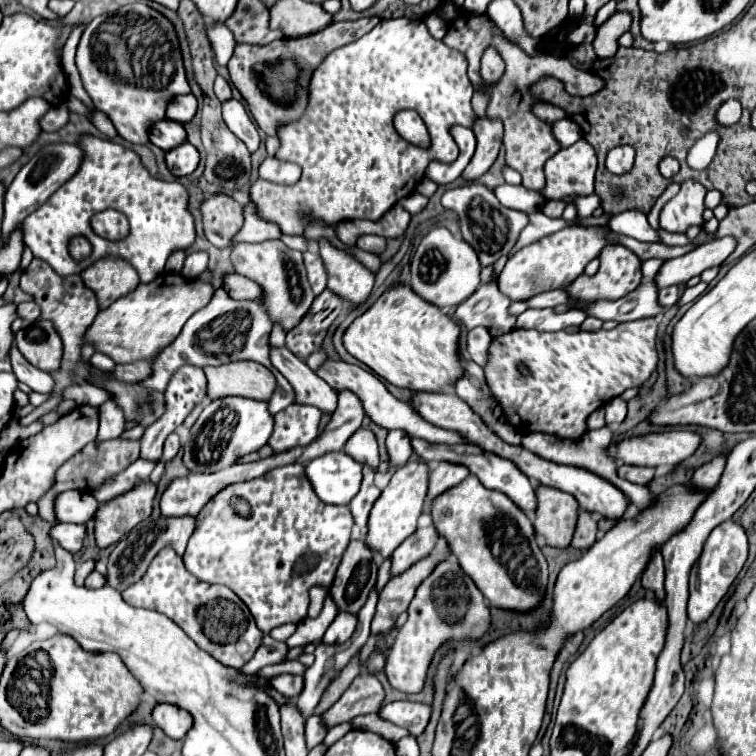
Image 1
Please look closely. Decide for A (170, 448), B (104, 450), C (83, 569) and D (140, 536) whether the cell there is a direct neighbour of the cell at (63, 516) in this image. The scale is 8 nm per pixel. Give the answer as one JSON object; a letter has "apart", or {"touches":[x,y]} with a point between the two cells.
{"A":"apart","B":{"touches":[62,492]},"C":"apart","D":"apart"}

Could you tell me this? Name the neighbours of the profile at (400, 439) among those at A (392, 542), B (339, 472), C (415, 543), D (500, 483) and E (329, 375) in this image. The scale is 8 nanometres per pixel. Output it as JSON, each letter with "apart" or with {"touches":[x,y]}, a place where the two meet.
{"A":{"touches":[404,464]},"B":"apart","C":"apart","D":{"touches":[411,448]},"E":{"touches":[402,431]}}

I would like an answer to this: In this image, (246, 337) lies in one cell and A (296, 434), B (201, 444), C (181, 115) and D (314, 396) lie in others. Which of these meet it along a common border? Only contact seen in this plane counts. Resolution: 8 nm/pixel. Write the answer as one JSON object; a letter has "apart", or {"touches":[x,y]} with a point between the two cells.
{"A":{"touches":[283,409]},"B":{"touches":[268,410]},"C":"apart","D":{"touches":[282,375]}}

